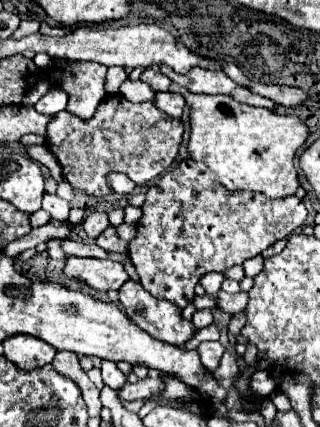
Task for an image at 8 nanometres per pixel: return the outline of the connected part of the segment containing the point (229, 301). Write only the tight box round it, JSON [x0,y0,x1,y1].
[218,292,248,316]

